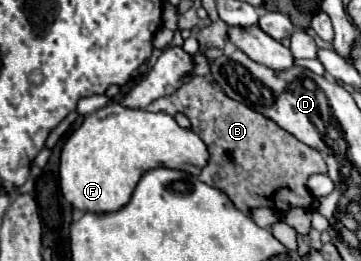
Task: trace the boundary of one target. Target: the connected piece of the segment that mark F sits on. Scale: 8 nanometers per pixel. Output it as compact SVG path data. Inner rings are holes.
M113 102L89 116L71 132L59 164L59 184L65 200L79 212L117 212L131 200L135 184L151 168L171 168L197 176L209 160L203 140L181 128L173 116L123 108Z

